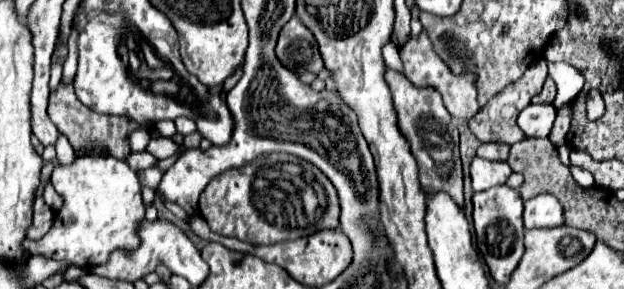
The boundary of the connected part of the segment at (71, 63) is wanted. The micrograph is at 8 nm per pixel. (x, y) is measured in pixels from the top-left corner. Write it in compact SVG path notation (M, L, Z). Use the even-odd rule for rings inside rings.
M76 25L72 27L72 33L70 33L70 39L68 39L68 57L66 57L66 63L64 63L64 81L70 83L76 75L76 65L78 65L78 31L76 31Z

